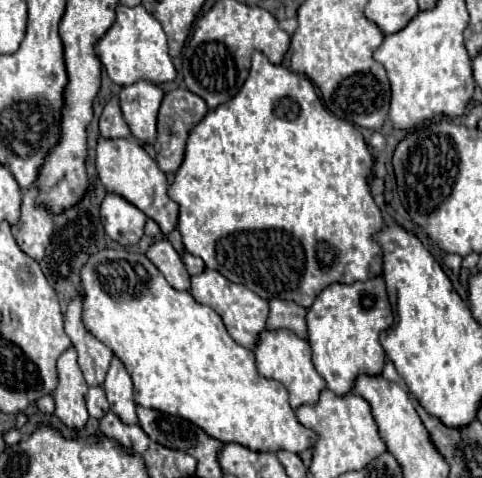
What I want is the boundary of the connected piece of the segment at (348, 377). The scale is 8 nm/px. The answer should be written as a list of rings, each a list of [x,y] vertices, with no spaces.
[[[381,275],[351,285],[331,283],[317,295],[313,305],[307,309],[307,339],[313,351],[313,365],[333,393],[345,395],[351,391],[359,373],[381,373],[385,351],[379,343],[379,333],[391,327],[391,323],[393,313]]]

